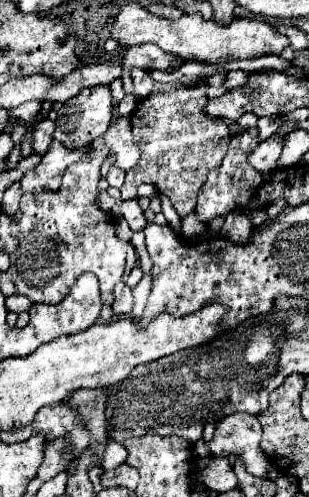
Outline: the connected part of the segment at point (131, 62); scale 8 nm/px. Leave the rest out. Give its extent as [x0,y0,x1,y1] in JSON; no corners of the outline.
[122,44,234,76]

